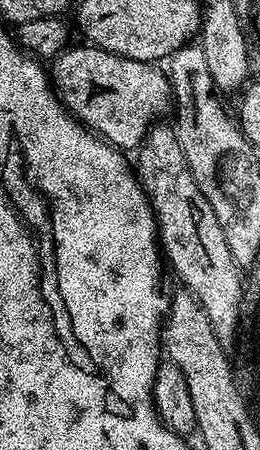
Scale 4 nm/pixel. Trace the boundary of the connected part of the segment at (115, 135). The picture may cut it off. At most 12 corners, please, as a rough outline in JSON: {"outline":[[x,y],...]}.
{"outline":[[101,48],[52,61],[61,103],[136,150],[170,111],[169,77]]}

